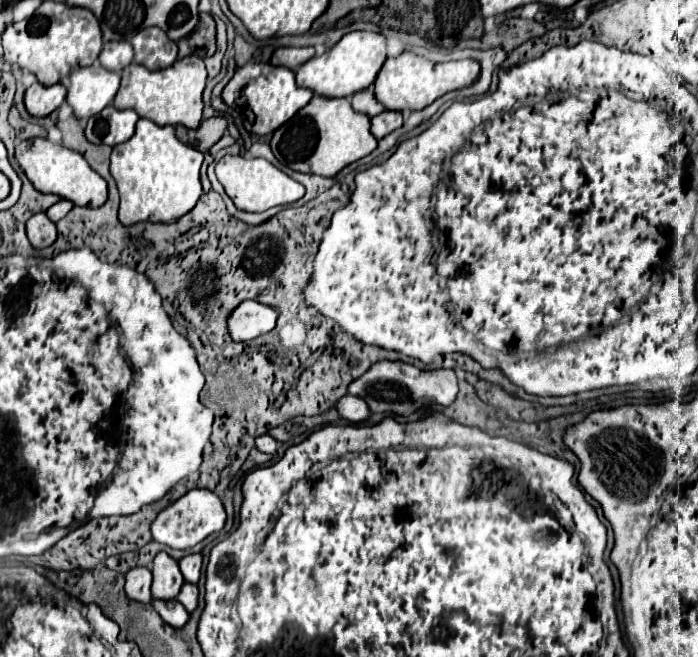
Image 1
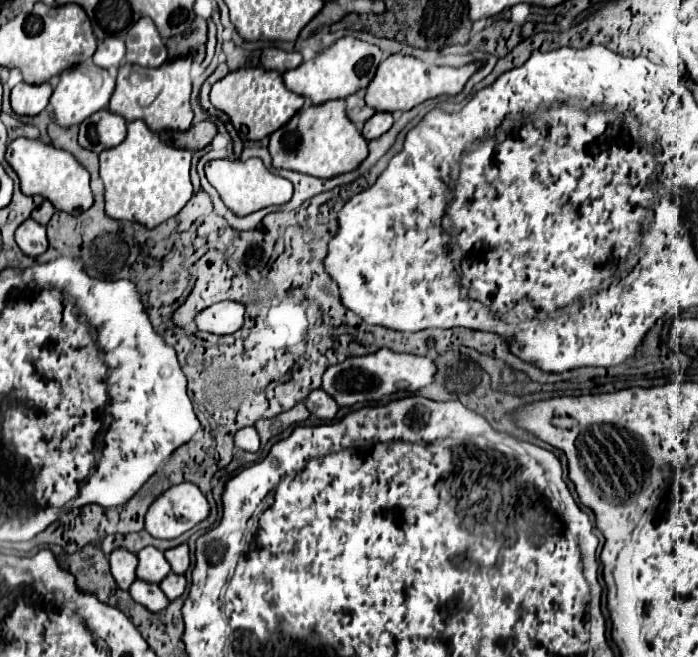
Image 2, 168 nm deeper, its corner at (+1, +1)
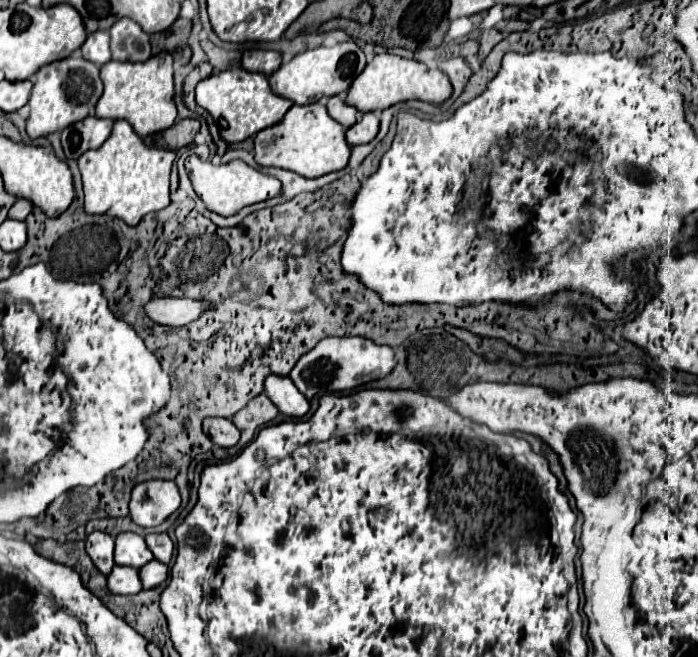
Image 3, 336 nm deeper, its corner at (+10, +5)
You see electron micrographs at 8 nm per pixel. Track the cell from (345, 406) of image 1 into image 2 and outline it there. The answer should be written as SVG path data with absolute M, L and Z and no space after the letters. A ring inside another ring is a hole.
M311 390L309 392L309 396L305 398L305 406L307 406L307 410L313 414L313 416L317 416L317 418L321 418L321 420L331 420L331 418L335 418L335 414L337 414L337 410L339 410L339 406L335 404L335 400L331 400L331 396L327 396L327 392L323 392L323 390Z

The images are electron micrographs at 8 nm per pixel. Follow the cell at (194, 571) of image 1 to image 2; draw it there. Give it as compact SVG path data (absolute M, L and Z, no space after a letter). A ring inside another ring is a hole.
M179 544L175 548L169 548L163 554L165 554L165 558L171 564L171 570L175 574L185 574L185 570L189 568L189 548L187 548L187 544Z

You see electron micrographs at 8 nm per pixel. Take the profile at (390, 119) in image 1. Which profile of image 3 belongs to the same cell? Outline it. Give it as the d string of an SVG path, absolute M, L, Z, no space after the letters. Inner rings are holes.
M374 112L360 114L360 116L358 116L358 122L346 130L346 140L348 140L348 144L350 144L350 146L368 144L370 140L376 138L378 126L380 126L380 118L378 118Z

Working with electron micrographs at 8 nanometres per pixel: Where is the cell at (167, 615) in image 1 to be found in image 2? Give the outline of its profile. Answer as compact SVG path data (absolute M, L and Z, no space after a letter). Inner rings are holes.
M139 578L131 584L129 594L131 594L131 598L135 602L143 604L151 612L159 612L159 610L167 608L167 604L169 604L167 596L163 596L163 592L161 592L161 588L157 584L149 584L149 582L139 580Z

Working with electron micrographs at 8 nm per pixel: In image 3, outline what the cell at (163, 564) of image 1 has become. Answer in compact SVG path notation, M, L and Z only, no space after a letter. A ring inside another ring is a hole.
M122 532L116 538L114 560L120 566L130 566L130 568L138 570L138 568L142 568L142 564L148 564L150 560L154 560L154 556L148 550L142 536L138 536L134 532Z

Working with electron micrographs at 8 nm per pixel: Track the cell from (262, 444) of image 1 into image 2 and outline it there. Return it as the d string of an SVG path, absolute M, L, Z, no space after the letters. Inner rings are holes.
M247 426L247 428L241 428L235 432L233 444L235 444L235 448L241 448L245 452L257 452L259 450L259 436L257 436L255 428Z

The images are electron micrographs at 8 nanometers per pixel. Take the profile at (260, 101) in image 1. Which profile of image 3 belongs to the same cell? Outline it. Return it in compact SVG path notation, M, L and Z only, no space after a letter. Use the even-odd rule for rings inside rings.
M230 68L208 76L196 86L196 102L212 114L220 126L220 134L228 144L242 142L256 132L278 124L290 110L292 102L274 94L268 78L260 72L246 72L244 68Z

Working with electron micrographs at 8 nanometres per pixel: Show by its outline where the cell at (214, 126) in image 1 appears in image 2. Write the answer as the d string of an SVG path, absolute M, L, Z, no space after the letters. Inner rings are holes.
M205 120L205 122L193 124L185 132L175 132L171 136L171 144L177 148L185 148L185 150L201 150L213 140L215 134L217 134L217 126L209 120Z

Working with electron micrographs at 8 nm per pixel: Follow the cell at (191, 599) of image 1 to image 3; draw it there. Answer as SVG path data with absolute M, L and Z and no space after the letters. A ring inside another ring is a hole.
M152 560L150 564L142 566L140 570L140 578L142 578L142 586L144 590L150 590L150 588L156 588L160 586L162 582L168 580L168 566L158 562L158 560Z

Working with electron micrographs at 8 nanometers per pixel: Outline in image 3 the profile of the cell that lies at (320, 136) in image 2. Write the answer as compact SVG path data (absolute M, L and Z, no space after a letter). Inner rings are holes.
M324 100L306 106L294 104L278 124L260 130L254 138L254 158L260 166L286 168L304 178L318 178L346 168L350 152L352 146L346 142L344 128L330 118Z

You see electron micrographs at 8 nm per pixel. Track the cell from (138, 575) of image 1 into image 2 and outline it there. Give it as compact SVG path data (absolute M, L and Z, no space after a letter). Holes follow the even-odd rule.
M115 548L109 554L111 562L111 574L121 590L127 590L131 586L131 580L135 580L135 554L131 554L125 548Z

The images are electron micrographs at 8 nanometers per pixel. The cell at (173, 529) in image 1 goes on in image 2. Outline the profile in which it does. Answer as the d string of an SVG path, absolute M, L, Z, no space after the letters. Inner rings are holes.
M189 482L171 486L153 500L145 516L145 530L155 538L177 538L207 518L209 504Z

